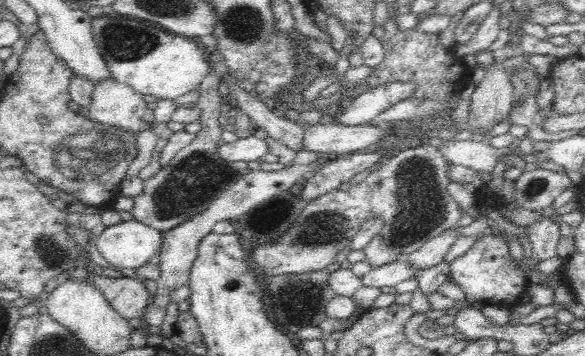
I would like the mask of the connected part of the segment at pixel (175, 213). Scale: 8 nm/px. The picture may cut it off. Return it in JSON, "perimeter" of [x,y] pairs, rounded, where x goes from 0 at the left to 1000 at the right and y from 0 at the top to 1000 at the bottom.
{"perimeter":[[[385,177],[361,180],[359,199],[340,247],[335,298],[342,306],[345,362],[332,382],[330,399],[308,421],[292,461],[277,469],[268,489],[248,503],[248,537],[229,556],[219,579],[231,621],[241,624],[268,649],[285,652],[357,590],[390,522],[427,480],[424,458],[388,458],[374,444],[373,410],[378,402],[379,357],[373,331],[379,326],[383,275],[374,261],[374,230],[381,202],[388,197]]]}

